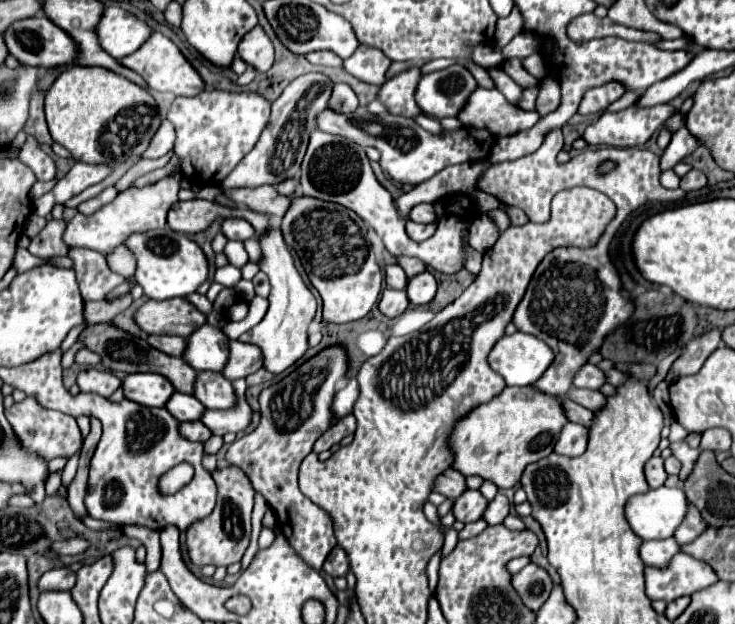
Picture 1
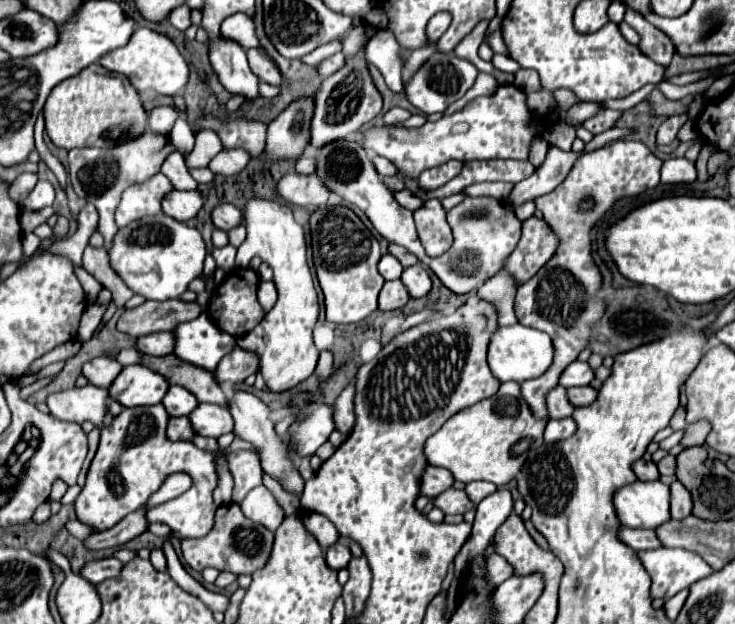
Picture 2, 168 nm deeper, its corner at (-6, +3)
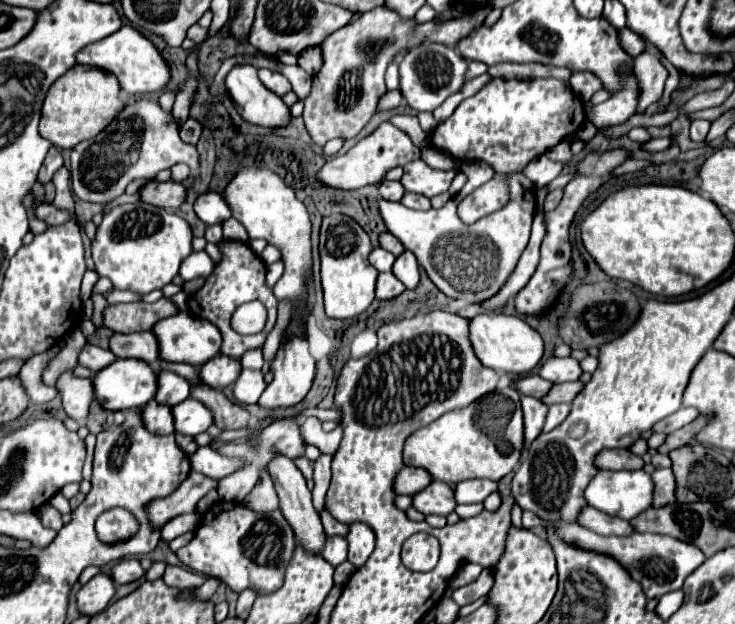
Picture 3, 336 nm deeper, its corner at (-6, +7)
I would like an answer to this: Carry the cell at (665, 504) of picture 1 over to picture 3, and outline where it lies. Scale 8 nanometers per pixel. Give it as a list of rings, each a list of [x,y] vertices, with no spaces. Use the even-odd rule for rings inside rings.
[[[601,470],[587,486],[585,498],[587,498],[589,506],[593,506],[609,516],[633,520],[635,516],[639,516],[641,512],[645,512],[647,508],[653,506],[653,490],[655,490],[655,484],[651,484],[651,476],[645,470],[635,470],[635,472]]]

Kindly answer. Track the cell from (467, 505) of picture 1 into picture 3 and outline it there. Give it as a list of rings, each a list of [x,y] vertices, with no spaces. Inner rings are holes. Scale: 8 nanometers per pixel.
[[[439,480],[431,482],[425,490],[417,492],[413,496],[413,506],[423,514],[439,514],[447,516],[455,510],[455,492],[449,484],[443,484]]]

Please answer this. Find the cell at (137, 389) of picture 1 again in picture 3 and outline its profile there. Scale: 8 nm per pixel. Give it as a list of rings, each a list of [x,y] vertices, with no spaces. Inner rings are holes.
[[[117,358],[111,366],[97,372],[95,380],[95,398],[101,402],[107,410],[129,410],[129,408],[141,408],[149,400],[155,398],[157,392],[157,372],[143,360],[135,358]]]

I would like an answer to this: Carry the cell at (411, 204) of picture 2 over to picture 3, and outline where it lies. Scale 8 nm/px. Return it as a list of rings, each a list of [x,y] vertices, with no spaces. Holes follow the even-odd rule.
[[[383,180],[379,192],[381,192],[381,196],[383,196],[385,200],[399,202],[399,200],[403,198],[403,194],[405,194],[405,188],[403,188],[401,182],[389,182],[389,180]]]

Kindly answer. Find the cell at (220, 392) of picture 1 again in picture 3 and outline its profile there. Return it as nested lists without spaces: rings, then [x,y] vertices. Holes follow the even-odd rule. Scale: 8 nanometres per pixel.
[[[275,454],[273,460],[267,464],[267,470],[269,470],[269,474],[275,482],[275,490],[279,494],[279,510],[287,518],[287,522],[291,524],[299,544],[303,544],[303,548],[307,548],[309,552],[321,552],[321,548],[325,544],[323,526],[321,526],[319,514],[315,512],[315,508],[311,504],[311,490],[307,488],[301,470],[295,466],[293,460],[285,458],[283,454]]]

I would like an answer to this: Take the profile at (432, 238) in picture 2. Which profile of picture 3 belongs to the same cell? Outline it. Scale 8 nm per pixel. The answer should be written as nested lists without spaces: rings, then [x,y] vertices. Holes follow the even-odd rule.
[[[407,192],[407,194],[403,196],[401,204],[405,204],[407,208],[413,208],[413,210],[429,210],[429,208],[431,208],[429,198],[419,196],[419,194],[411,194],[411,192]]]

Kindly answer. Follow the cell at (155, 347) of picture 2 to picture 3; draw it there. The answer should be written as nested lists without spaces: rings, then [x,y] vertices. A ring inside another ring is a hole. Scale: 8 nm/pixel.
[[[153,332],[113,334],[111,352],[115,352],[115,356],[121,356],[121,358],[137,358],[151,364],[159,358],[159,342]]]

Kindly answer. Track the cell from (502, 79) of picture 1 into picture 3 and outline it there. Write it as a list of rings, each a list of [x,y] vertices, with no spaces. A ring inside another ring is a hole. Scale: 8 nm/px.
[[[380,6],[365,12],[353,24],[347,24],[345,28],[339,28],[337,32],[333,32],[321,44],[323,68],[313,76],[313,88],[305,98],[303,118],[313,142],[317,146],[325,146],[325,142],[333,138],[351,140],[365,128],[365,124],[377,112],[377,104],[381,96],[387,92],[383,76],[385,76],[387,64],[399,50],[407,46],[415,46],[423,40],[441,42],[445,46],[455,48],[455,44],[459,44],[459,40],[463,40],[467,32],[483,24],[487,12],[489,12],[487,8],[479,8],[477,12],[469,12],[461,18],[453,18],[443,24],[427,22],[427,24],[415,26],[415,20],[401,20],[395,12],[391,12],[391,9]]]

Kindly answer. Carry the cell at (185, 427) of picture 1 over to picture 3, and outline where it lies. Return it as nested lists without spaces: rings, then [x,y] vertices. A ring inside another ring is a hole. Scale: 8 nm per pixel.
[[[151,400],[149,404],[143,406],[143,420],[149,432],[153,434],[175,434],[175,426],[173,426],[173,416],[171,416],[171,408],[169,406],[161,406],[155,400]]]

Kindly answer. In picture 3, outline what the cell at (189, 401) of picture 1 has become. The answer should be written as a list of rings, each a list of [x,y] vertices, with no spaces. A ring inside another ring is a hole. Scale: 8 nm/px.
[[[159,372],[159,386],[155,400],[165,406],[175,406],[189,398],[189,382],[173,372]]]

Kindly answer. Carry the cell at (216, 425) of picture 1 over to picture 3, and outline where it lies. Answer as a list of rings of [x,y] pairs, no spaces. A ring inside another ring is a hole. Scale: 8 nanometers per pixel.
[[[187,398],[183,400],[183,404],[177,404],[171,410],[173,410],[177,434],[197,436],[201,432],[207,432],[209,426],[213,426],[211,410],[195,398]]]

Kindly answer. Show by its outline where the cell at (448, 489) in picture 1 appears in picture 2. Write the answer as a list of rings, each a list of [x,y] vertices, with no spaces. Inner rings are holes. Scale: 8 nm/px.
[[[425,466],[421,480],[419,480],[419,494],[427,498],[435,498],[437,494],[441,494],[443,490],[451,486],[453,486],[453,480],[447,470],[437,468],[437,466]]]

